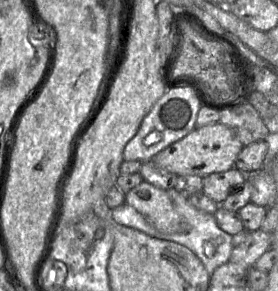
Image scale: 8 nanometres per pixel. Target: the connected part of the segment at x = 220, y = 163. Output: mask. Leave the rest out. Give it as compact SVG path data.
M219 122L195 127L182 139L174 142L156 154L152 162L161 170L177 176L197 175L205 177L213 173L220 173L234 167L236 157L243 148L236 132Z

